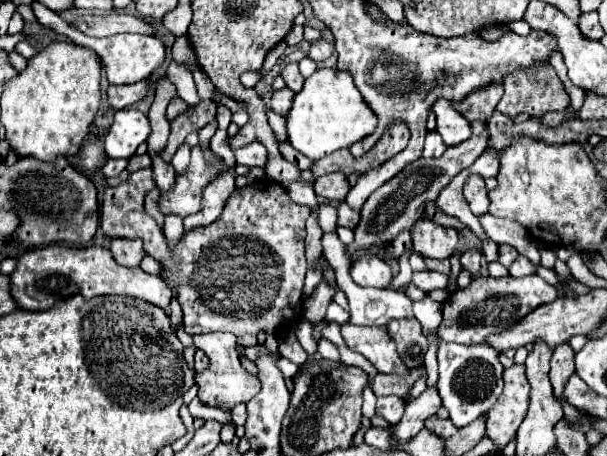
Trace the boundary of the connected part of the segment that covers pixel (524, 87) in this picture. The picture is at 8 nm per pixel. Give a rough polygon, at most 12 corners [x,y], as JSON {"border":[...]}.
{"border":[[552,65],[518,69],[504,81],[498,111],[542,117],[570,97]]}

